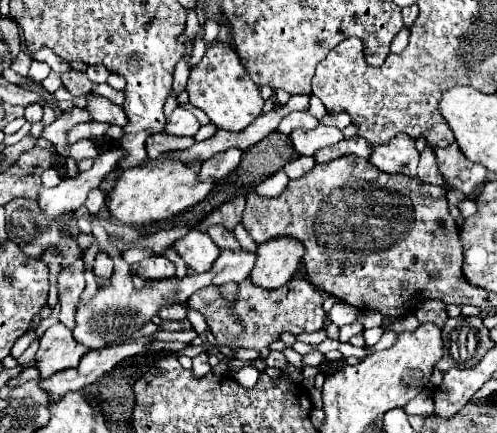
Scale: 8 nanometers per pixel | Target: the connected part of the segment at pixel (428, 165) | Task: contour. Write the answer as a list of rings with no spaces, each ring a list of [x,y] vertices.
[[[425,146],[425,150],[421,152],[421,160],[419,160],[419,168],[417,168],[417,178],[421,182],[427,182],[427,184],[443,186],[443,178],[439,176],[437,162],[435,162],[435,152],[433,152],[431,146]]]

